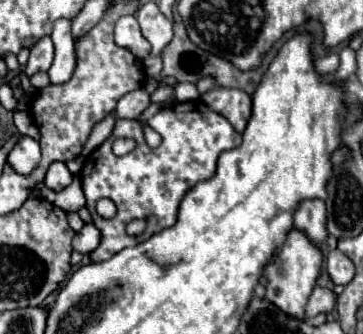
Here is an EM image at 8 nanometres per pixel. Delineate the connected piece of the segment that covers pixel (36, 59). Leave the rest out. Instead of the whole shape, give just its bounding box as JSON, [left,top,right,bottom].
[25,37,55,75]

